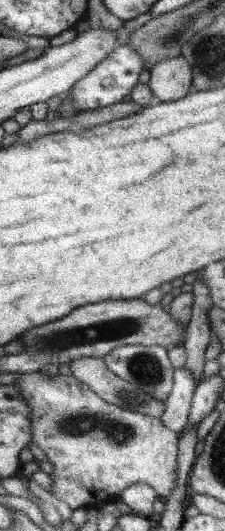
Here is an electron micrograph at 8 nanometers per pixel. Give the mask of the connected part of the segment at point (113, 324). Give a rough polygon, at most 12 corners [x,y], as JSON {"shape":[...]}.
{"shape":[[104,300],[20,336],[24,352],[167,351],[184,327],[160,303]]}

